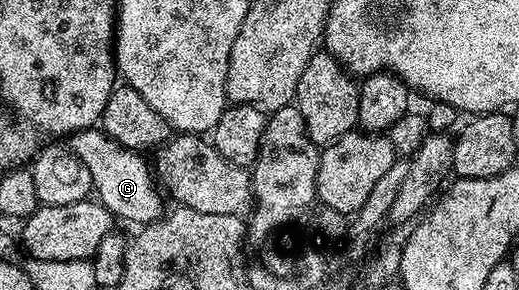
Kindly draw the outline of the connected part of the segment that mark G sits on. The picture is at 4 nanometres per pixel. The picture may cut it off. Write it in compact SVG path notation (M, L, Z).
M101 128L77 130L69 135L68 149L80 159L84 168L88 168L90 184L97 201L108 207L115 219L127 218L130 222L145 224L162 217L163 191L156 181L151 163L147 159L145 162L137 149L127 149Z

